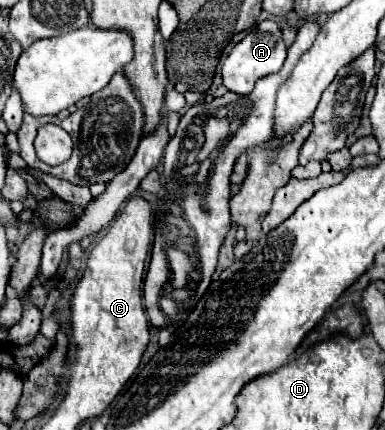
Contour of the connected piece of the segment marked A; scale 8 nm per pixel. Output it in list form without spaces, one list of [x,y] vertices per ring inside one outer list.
[[[263,20],[261,24],[257,24],[233,50],[231,54],[225,58],[223,62],[223,70],[221,70],[221,76],[223,76],[223,86],[229,90],[229,92],[235,92],[235,94],[249,94],[253,90],[253,84],[263,78],[263,76],[269,76],[273,72],[279,72],[283,62],[287,58],[287,48],[283,44],[283,38],[281,38],[281,30],[279,26],[273,22],[273,20]]]

